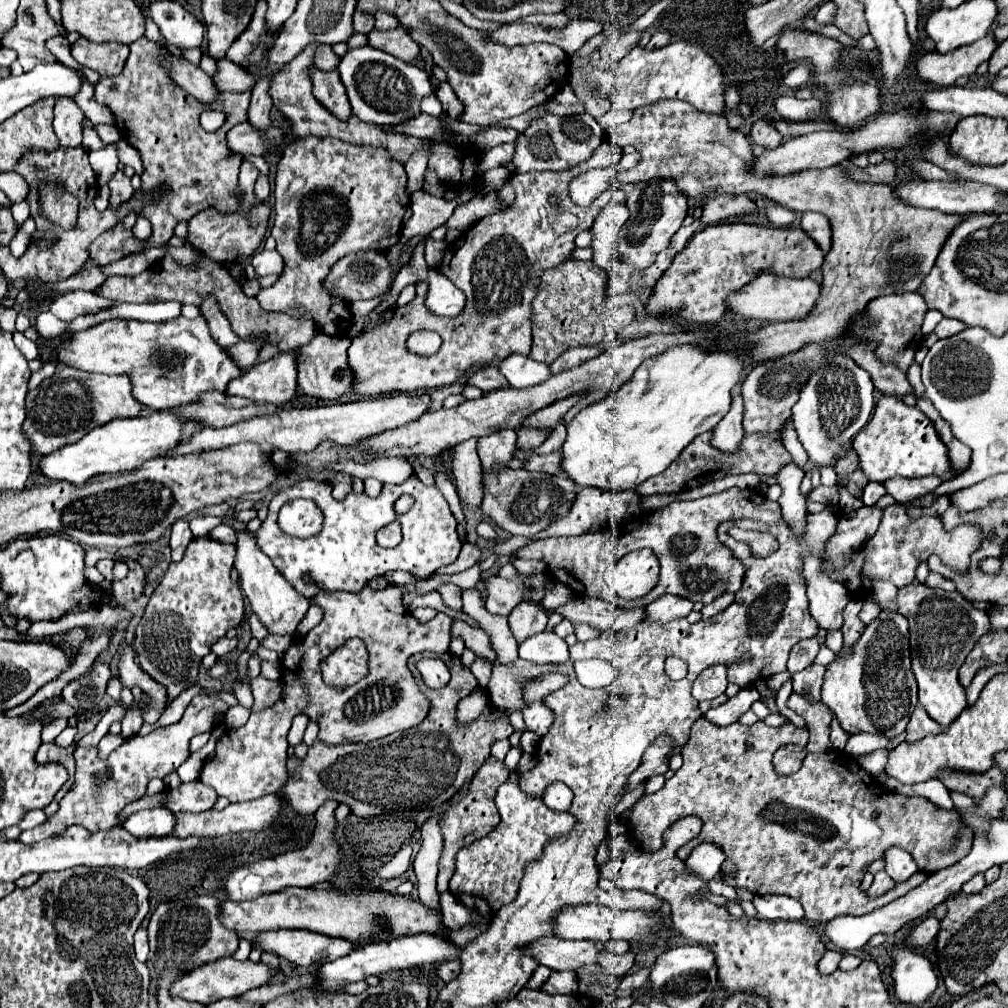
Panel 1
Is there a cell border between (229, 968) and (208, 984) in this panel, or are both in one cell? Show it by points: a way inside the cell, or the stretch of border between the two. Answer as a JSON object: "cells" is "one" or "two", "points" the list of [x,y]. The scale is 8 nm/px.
{"cells":"one","points":[[218,970]]}

